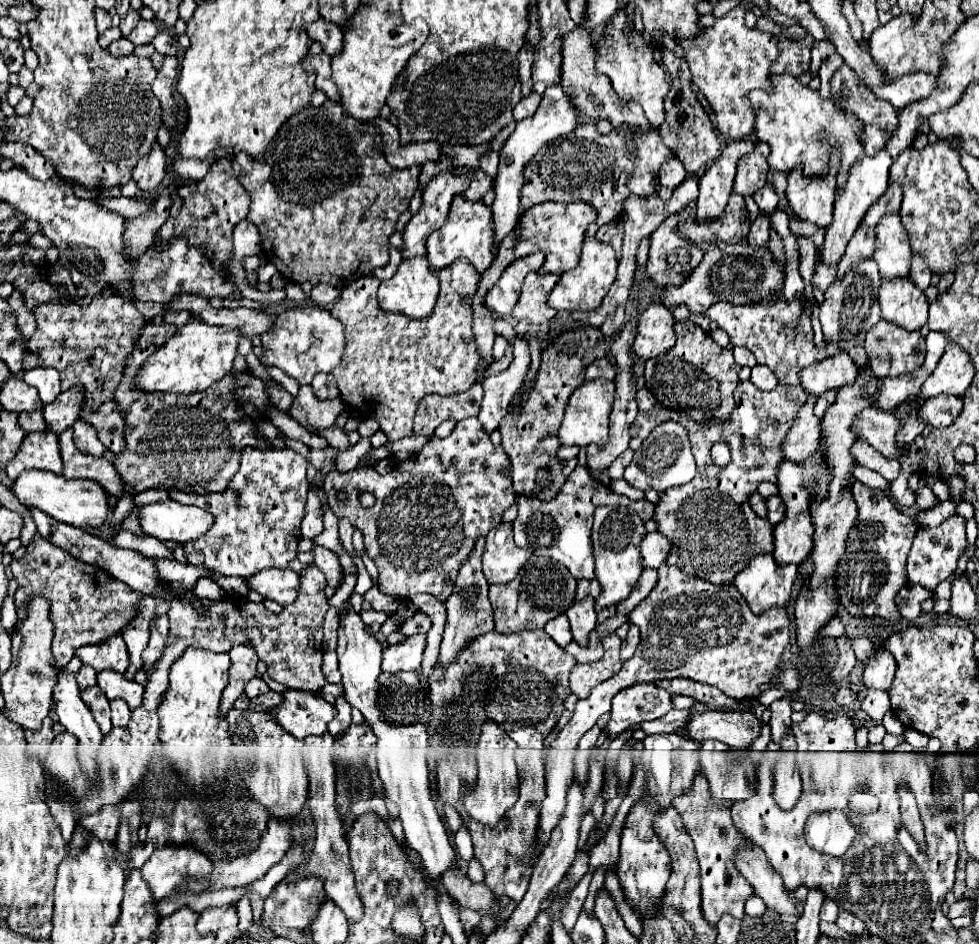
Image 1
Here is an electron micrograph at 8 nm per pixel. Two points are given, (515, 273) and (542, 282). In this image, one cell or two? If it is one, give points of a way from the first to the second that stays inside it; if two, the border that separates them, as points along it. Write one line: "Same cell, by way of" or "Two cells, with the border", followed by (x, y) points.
Two cells, with the border (512, 316), (513, 309), (515, 308), (517, 301), (519, 300), (522, 284), (525, 280), (525, 277), (530, 272), (538, 271)

